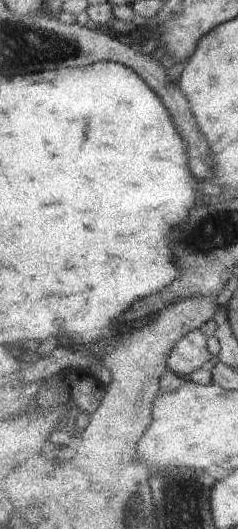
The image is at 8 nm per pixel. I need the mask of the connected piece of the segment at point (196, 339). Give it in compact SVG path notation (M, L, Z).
M194 329L181 338L168 357L170 370L187 379L194 370L209 368L213 356L206 346L206 340L208 337L200 329Z

